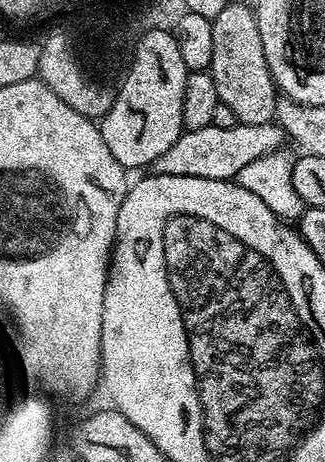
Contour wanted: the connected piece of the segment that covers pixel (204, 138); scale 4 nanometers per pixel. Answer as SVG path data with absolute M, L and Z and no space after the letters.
M274 123L238 124L235 127L209 125L203 130L184 131L166 153L161 154L153 165L155 174L172 174L179 177L234 179L239 170L257 158L278 151L287 135Z

